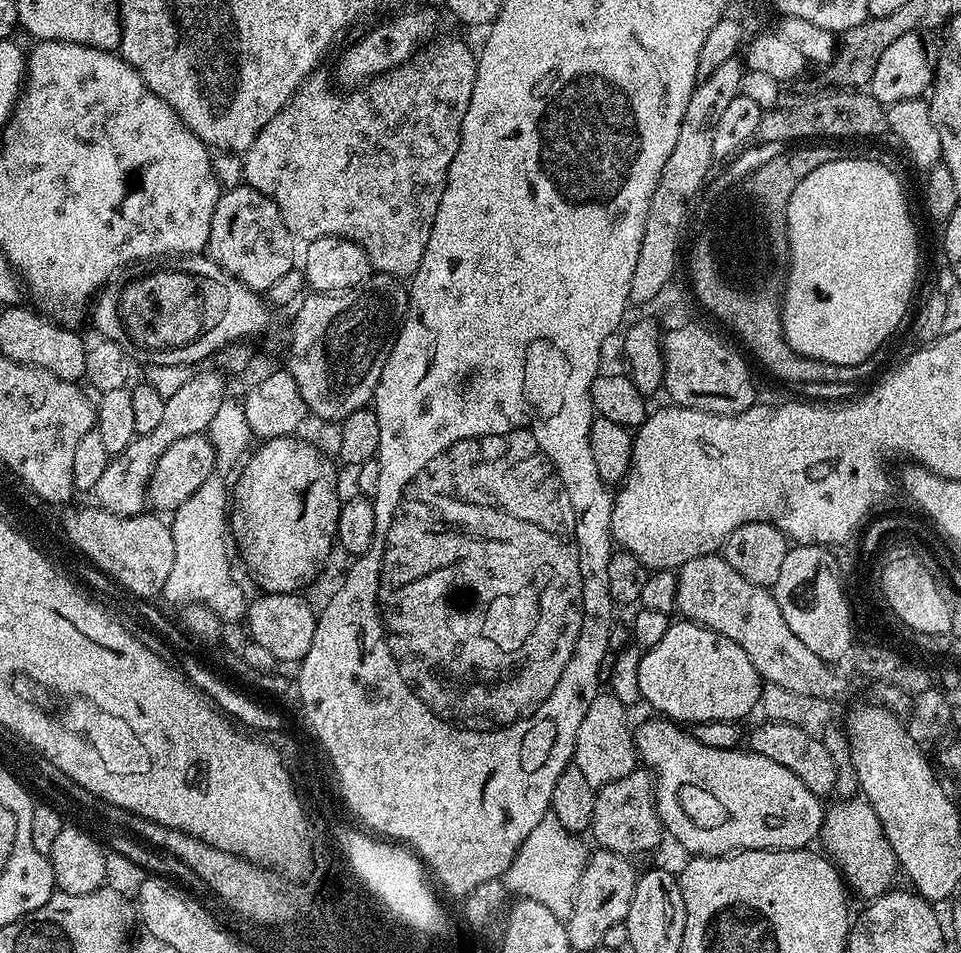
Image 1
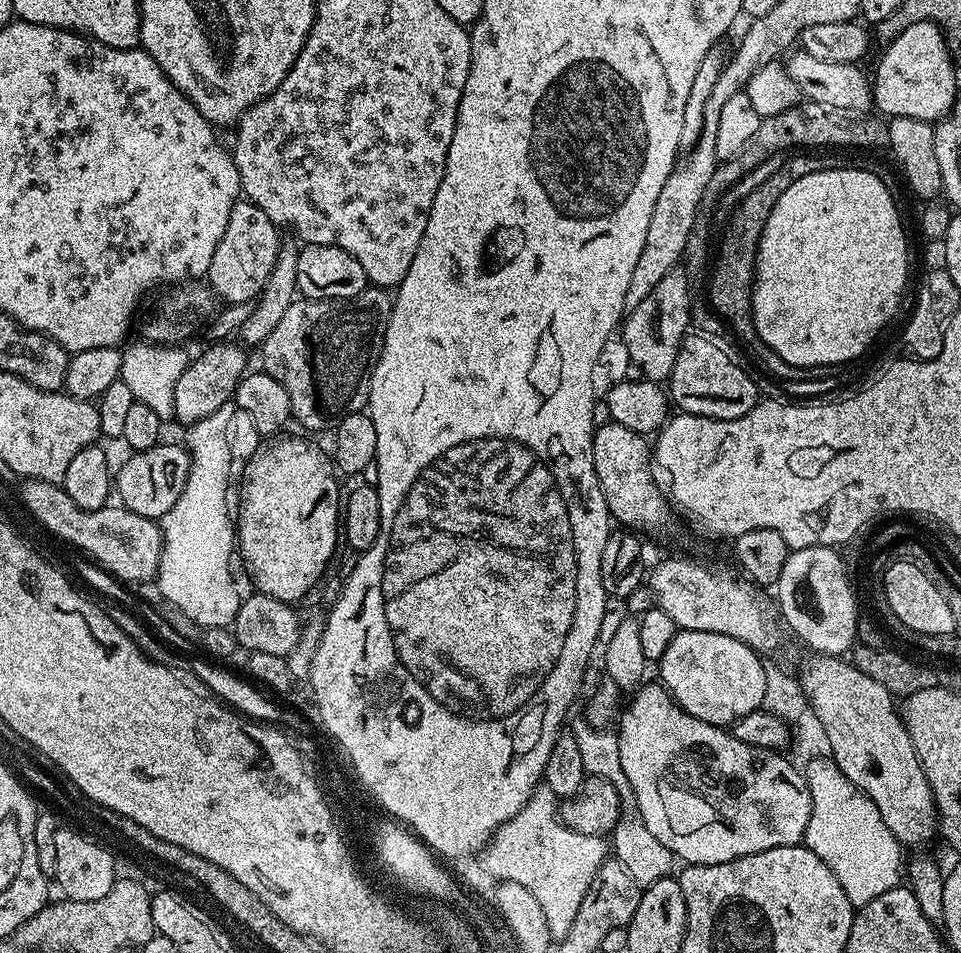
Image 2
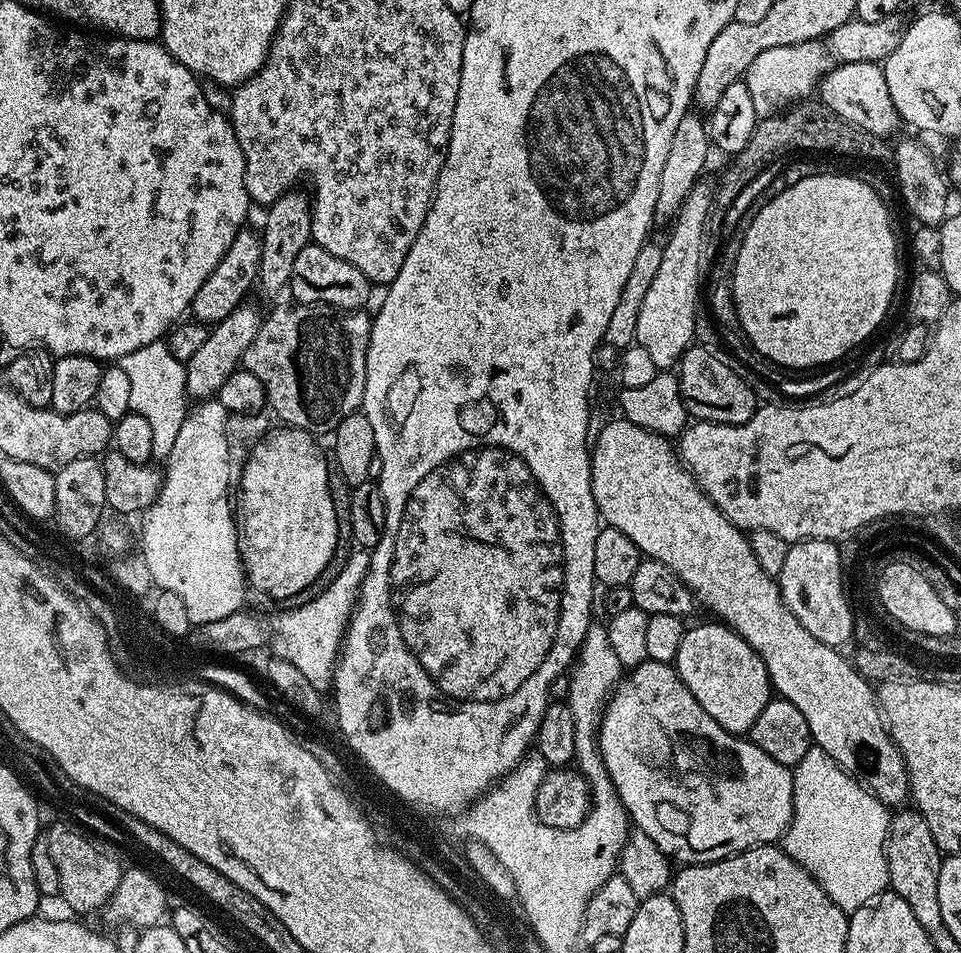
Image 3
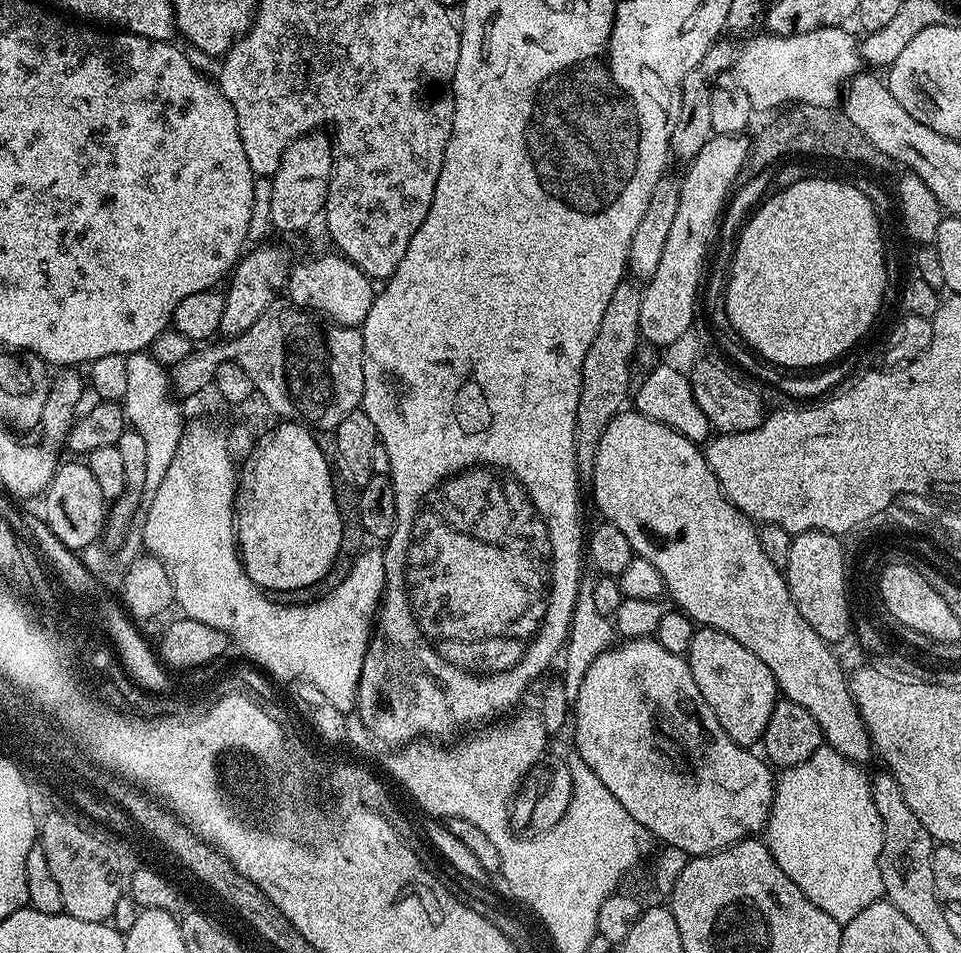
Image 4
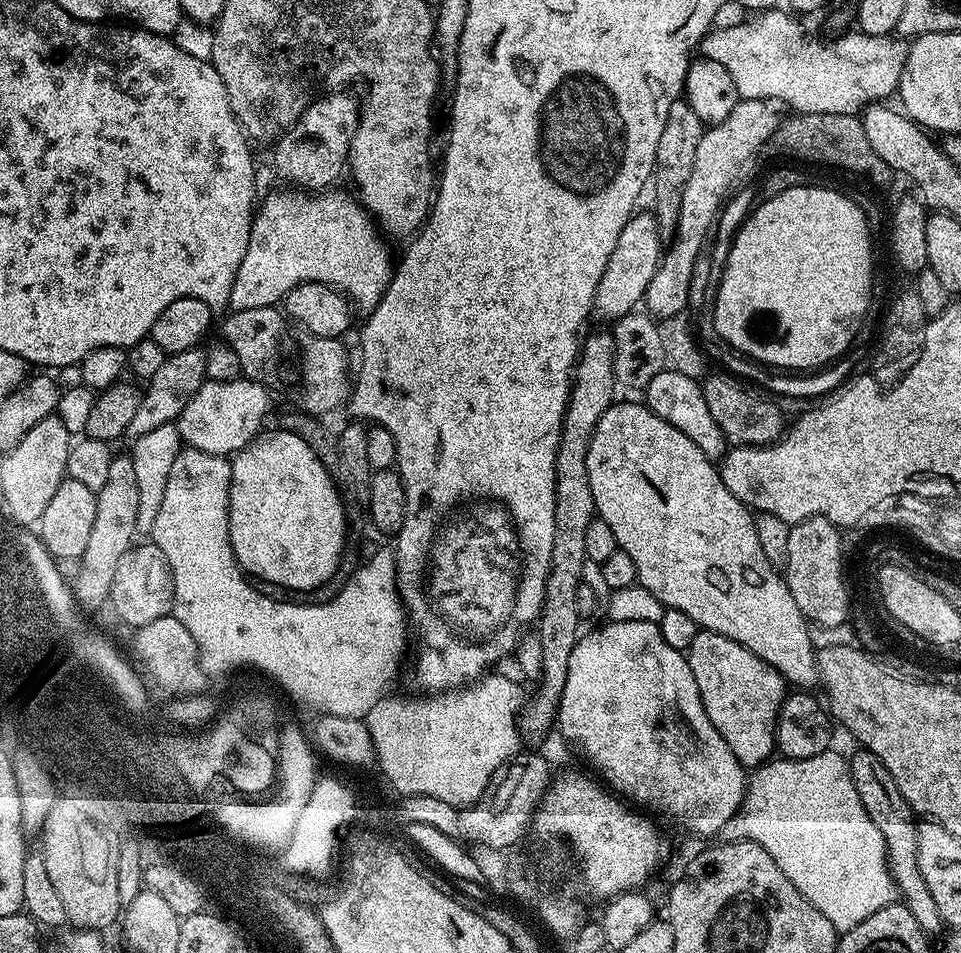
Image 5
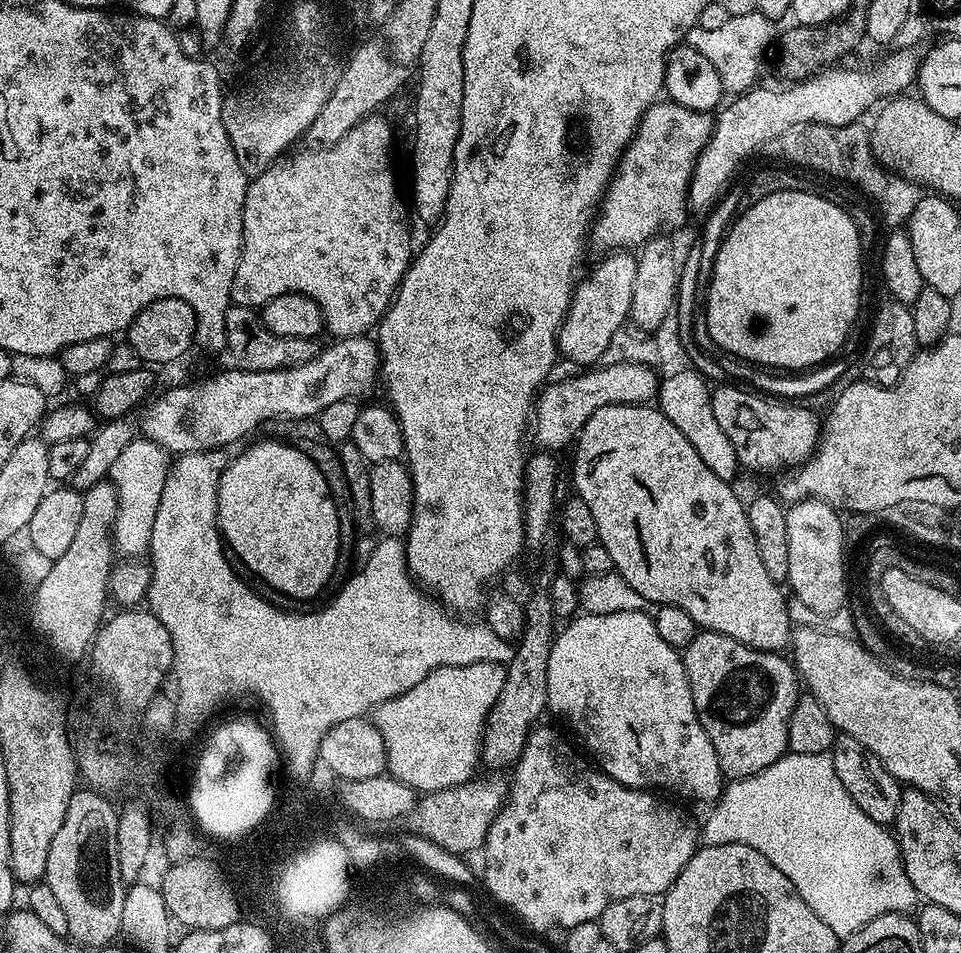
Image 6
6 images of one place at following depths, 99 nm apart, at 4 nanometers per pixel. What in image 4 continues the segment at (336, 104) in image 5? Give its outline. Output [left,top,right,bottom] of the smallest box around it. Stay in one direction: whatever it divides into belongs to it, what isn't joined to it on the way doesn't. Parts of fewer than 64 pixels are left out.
[268,131,332,232]

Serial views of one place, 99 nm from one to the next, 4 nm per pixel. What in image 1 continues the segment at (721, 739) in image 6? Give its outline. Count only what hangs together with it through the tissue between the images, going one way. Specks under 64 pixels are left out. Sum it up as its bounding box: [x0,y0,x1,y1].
[638,618,762,724]

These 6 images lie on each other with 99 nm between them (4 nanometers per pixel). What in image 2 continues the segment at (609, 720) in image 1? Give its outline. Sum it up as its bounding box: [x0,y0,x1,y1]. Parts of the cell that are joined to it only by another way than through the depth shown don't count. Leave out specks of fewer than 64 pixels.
[570,716,674,888]

